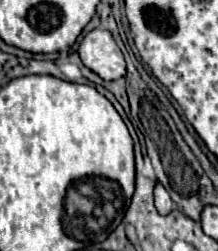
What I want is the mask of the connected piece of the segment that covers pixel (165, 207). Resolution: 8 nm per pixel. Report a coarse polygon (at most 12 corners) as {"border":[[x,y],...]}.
{"border":[[162,184],[156,186],[158,214],[166,216],[172,212],[172,200]]}

